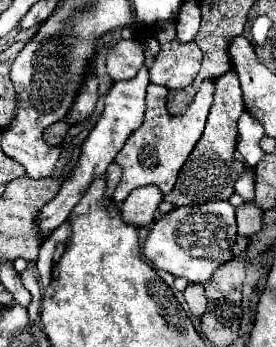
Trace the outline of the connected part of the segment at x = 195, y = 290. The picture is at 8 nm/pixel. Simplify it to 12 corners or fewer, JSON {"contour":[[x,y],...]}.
{"contour":[[188,284],[184,298],[194,316],[206,312],[202,284]]}

